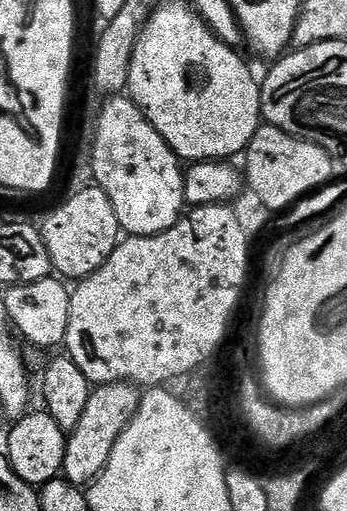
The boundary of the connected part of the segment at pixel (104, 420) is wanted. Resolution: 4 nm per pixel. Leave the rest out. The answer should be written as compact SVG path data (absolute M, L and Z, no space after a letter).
M112 382L108 386L96 386L91 391L89 403L78 426L67 435L68 447L64 457L63 477L74 485L84 488L96 481L110 460L110 452L130 424L140 407L141 391L126 382Z

